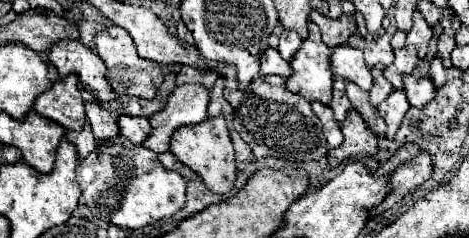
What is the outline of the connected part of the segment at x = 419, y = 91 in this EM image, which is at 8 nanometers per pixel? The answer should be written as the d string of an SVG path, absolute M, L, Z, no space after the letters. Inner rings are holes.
M413 74L403 76L403 88L407 92L407 100L415 108L423 108L427 102L435 98L435 86L429 76L415 78Z

